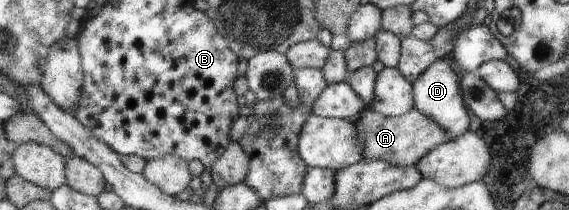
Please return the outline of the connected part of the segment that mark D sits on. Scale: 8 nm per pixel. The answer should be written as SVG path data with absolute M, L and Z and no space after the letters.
M443 59L436 61L420 74L416 82L413 83L413 96L415 98L415 108L431 117L439 126L441 126L451 139L456 139L464 135L471 124L467 106L463 100L463 92L460 88L460 80L455 72L451 72L449 64L443 62Z

